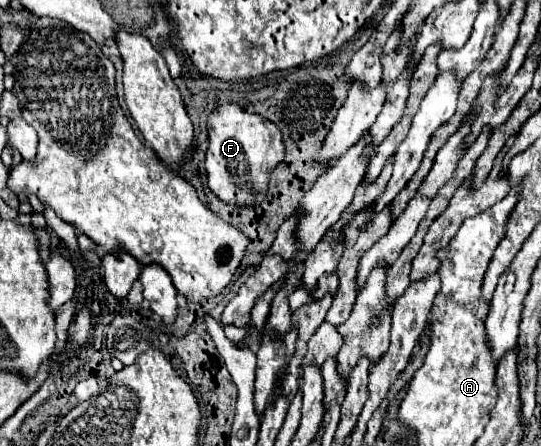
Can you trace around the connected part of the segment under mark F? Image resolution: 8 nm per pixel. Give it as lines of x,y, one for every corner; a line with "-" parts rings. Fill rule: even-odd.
235,103
219,105
207,117
209,147
207,147
207,185
225,203
257,205
267,191
269,173
283,161
283,137
275,123
263,119
259,113
249,113

